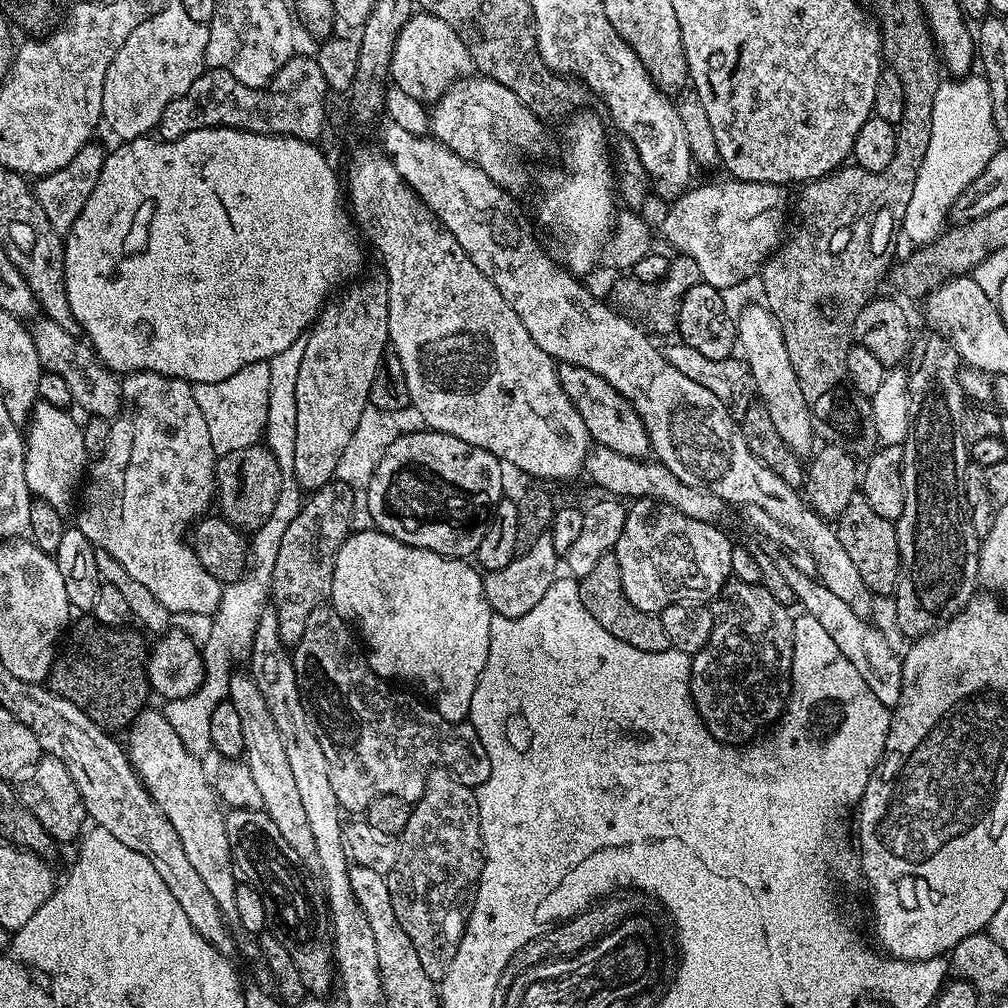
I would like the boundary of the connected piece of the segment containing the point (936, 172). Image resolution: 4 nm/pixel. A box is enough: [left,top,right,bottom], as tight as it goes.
[903,74,997,246]

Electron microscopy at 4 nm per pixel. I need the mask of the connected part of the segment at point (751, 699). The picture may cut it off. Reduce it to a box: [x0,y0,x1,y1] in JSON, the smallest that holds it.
[691,578,794,746]

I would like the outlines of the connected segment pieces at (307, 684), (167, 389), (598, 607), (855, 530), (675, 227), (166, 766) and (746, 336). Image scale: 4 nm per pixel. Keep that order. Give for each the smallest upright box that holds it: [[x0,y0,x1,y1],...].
[[292,606,490,813],[74,372,222,617],[579,554,670,652],[834,494,900,597],[660,178,784,290],[126,706,238,917],[734,303,814,454]]

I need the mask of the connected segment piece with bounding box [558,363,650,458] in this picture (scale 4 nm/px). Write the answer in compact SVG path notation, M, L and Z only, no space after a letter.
M561 363L558 368L560 374L560 388L566 390L568 402L574 406L578 414L582 414L584 431L589 437L597 441L599 447L609 448L618 454L644 458L649 455L648 431L634 406L602 374L594 374L594 370Z

